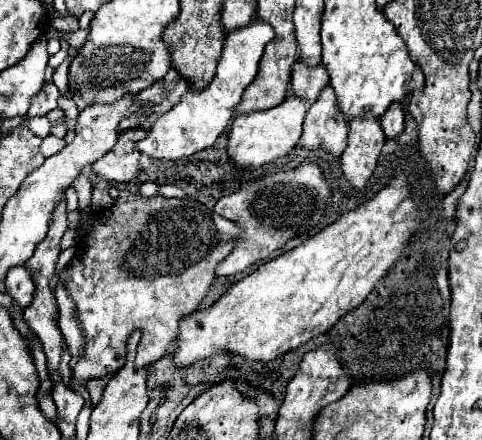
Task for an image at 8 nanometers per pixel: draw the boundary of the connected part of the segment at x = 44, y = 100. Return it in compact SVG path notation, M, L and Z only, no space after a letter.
M47 83L47 85L33 97L31 107L29 107L29 111L27 111L25 119L23 119L23 125L25 125L29 119L33 119L33 117L43 117L43 115L47 115L51 109L55 109L55 107L57 107L57 99L59 99L57 87L55 87L53 83Z

